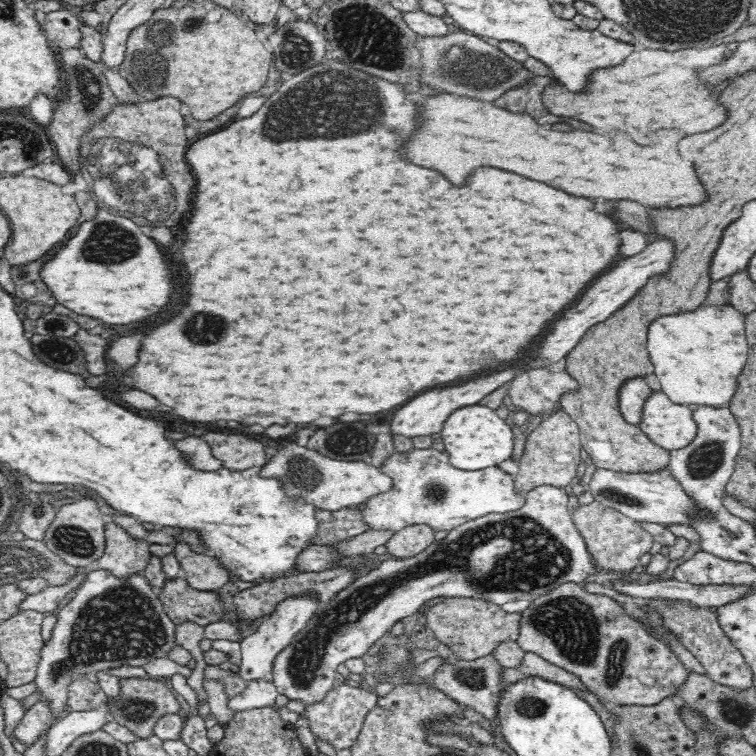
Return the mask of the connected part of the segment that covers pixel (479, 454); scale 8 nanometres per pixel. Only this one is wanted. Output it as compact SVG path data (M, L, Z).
M480 404L455 410L446 419L441 434L445 451L454 468L460 470L482 470L491 466L498 467L500 462L512 456L514 434L494 409Z

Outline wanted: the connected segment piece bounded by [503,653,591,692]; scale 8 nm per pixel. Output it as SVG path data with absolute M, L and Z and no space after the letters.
M526 653L524 662L516 670L504 669L505 684L512 684L528 677L540 677L546 681L560 684L568 689L578 689L590 691L589 688L578 678L566 669L562 669L550 662L542 659L540 656L532 653Z

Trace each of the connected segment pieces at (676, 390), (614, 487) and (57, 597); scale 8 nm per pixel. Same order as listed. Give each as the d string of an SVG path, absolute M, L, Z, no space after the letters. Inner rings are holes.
M700 305L696 310L657 318L649 326L647 352L653 362L654 373L662 385L661 391L677 405L728 407L738 391L738 381L749 357L749 343L745 335L745 316L732 305L721 307Z
M597 468L593 473L589 491L596 501L605 507L616 509L628 518L640 522L656 522L669 528L670 525L693 524L706 519L713 519L715 514L707 508L701 508L690 496L680 481L674 478L671 468L660 468L656 472L616 472Z
M80 569L80 573L76 573L66 584L58 586L46 586L40 592L34 595L28 595L26 599L19 605L19 612L28 610L37 611L40 613L52 613L58 608L58 605L67 594L73 589L76 590L86 577L86 572Z

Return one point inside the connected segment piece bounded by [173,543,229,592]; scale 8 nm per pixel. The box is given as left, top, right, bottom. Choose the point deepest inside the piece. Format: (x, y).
(203, 572)

